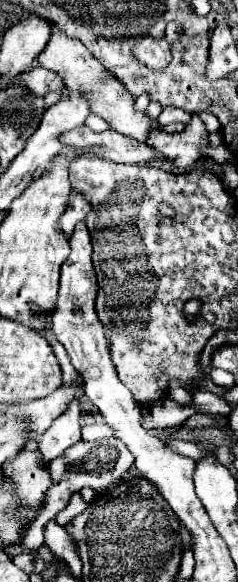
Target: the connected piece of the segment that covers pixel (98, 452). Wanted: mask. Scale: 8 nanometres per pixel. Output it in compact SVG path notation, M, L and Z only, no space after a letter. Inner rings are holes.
M109 437L103 441L95 441L95 443L85 443L79 441L77 445L69 447L63 455L59 455L57 459L51 461L49 473L53 479L53 487L47 493L47 501L43 511L39 511L39 517L31 523L31 527L25 531L23 543L25 549L31 549L33 553L39 551L39 547L43 545L43 527L49 519L53 519L61 509L67 507L69 499L73 493L77 493L83 487L91 487L91 489L105 489L107 485L119 481L123 477L123 473L135 463L135 457L131 455L131 451L125 447L125 443L119 443L119 439Z

